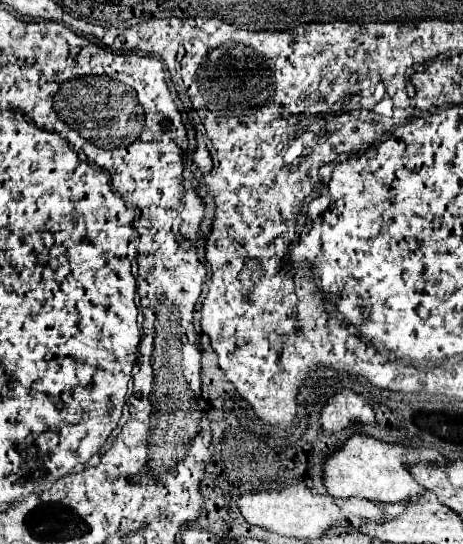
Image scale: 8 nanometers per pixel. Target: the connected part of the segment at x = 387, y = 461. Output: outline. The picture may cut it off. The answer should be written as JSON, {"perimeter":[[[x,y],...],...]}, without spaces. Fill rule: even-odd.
{"perimeter":[[[355,433],[343,441],[323,463],[323,485],[333,497],[363,497],[369,501],[379,501],[381,507],[387,503],[407,503],[417,501],[423,487],[411,477],[407,465],[419,461],[445,463],[437,449],[415,449],[403,447],[399,443],[387,443],[365,433]]]}

